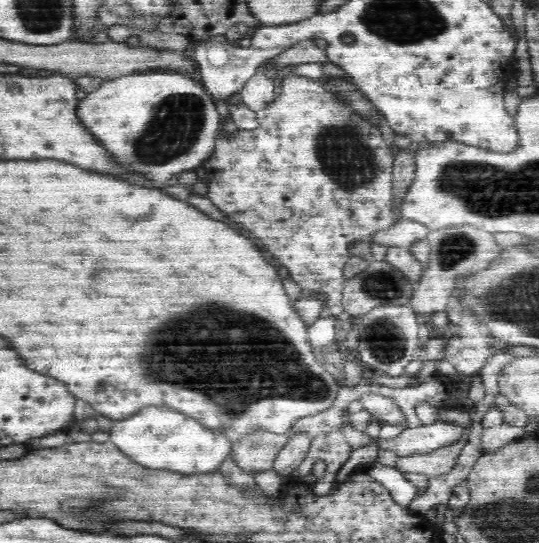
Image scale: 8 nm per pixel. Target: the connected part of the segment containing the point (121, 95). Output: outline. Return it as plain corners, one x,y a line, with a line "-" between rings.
151,69
144,72
133,72
121,75
121,77
113,77
111,79
104,80
97,89
88,92
85,98
78,100
75,103
75,120
79,120
79,124
83,127
84,131
91,139
95,140
95,144
99,144
99,148
103,149
111,161
115,161
115,165
143,177
144,181
149,181
149,185
155,185
161,187
162,183
169,181
171,177
179,176
179,173
183,171
189,171
189,169
195,169
200,167
207,161
207,158
211,158
215,151
217,141
217,127
219,127
219,121
221,115
217,111
217,107
213,102
213,97
207,91
206,87
203,87
200,82
193,80
182,72
175,72
167,70

